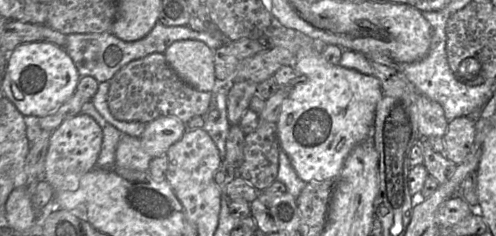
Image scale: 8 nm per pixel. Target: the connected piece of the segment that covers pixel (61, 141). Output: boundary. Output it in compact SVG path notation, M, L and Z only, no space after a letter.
M83 113L64 120L51 132L43 179L51 185L54 193L75 191L78 188L81 177L97 166L102 139L103 132L99 124Z

